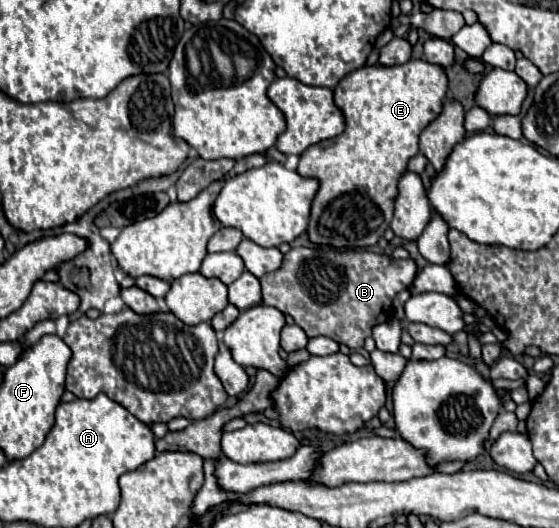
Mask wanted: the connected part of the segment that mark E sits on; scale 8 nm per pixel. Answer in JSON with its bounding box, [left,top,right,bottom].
[296,38,448,248]

